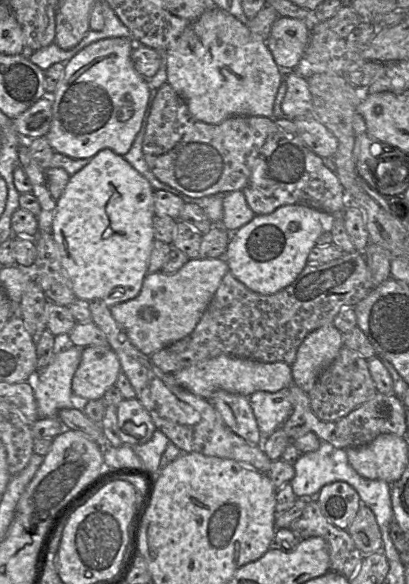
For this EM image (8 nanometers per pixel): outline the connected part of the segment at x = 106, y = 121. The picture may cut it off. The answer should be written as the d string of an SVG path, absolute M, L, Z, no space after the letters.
M114 37L98 40L80 50L64 65L63 76L50 97L53 98L52 120L45 135L57 153L70 158L91 159L102 149L110 149L124 156L138 134L150 97L148 79L134 68L131 52L136 42L129 38Z

